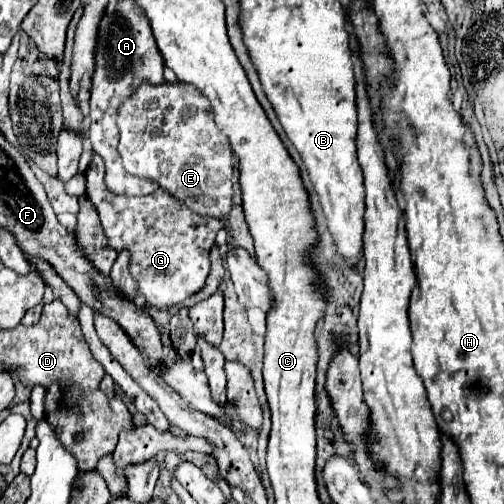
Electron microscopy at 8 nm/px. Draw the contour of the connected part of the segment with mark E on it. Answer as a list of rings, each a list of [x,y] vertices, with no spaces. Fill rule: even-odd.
[[[164,83],[164,85],[142,85],[138,91],[122,103],[118,113],[118,129],[120,129],[120,157],[124,169],[130,175],[144,177],[156,181],[160,189],[170,191],[178,197],[186,207],[202,217],[222,219],[232,207],[232,175],[234,175],[234,155],[230,151],[230,143],[224,135],[214,127],[214,117],[210,115],[210,103],[206,103],[204,95],[198,95],[194,87],[186,87],[182,83]]]

